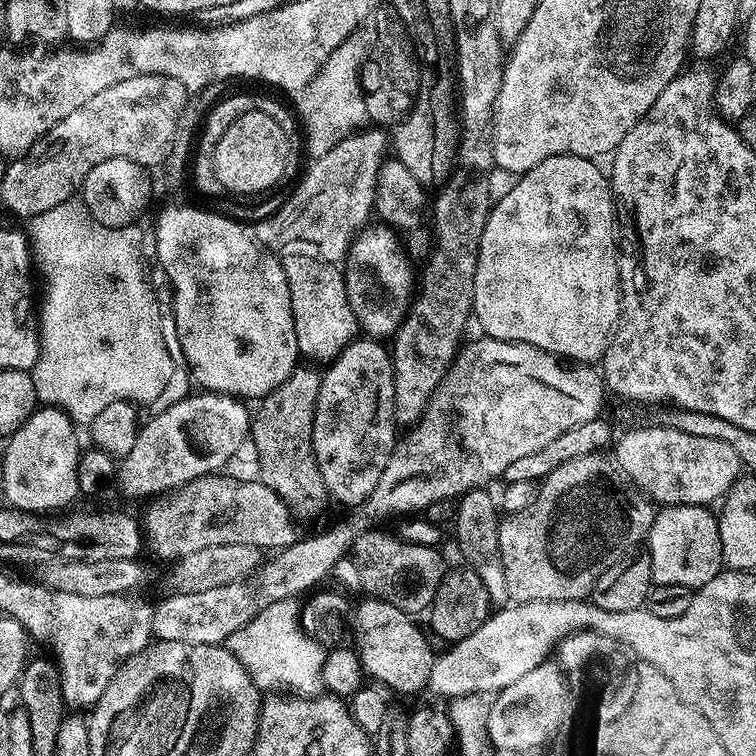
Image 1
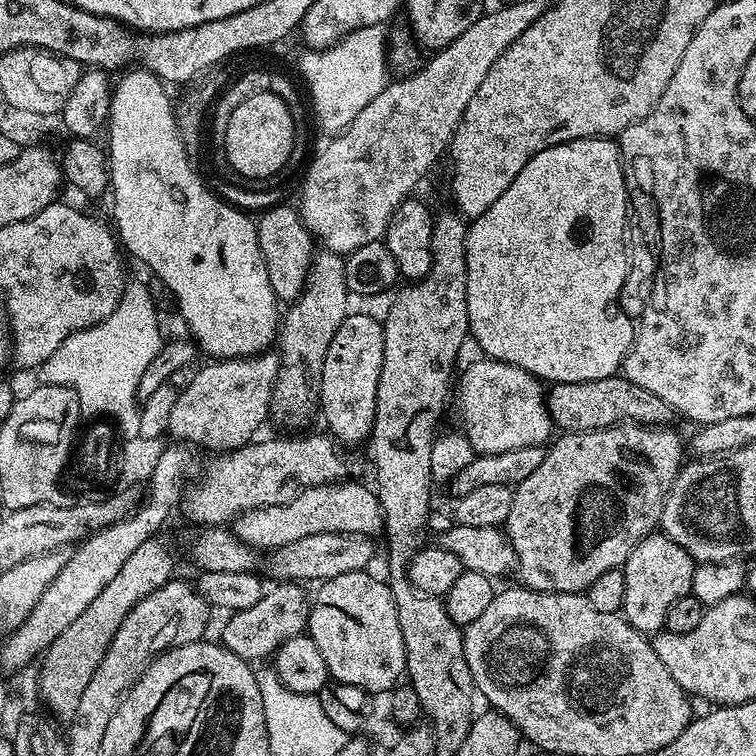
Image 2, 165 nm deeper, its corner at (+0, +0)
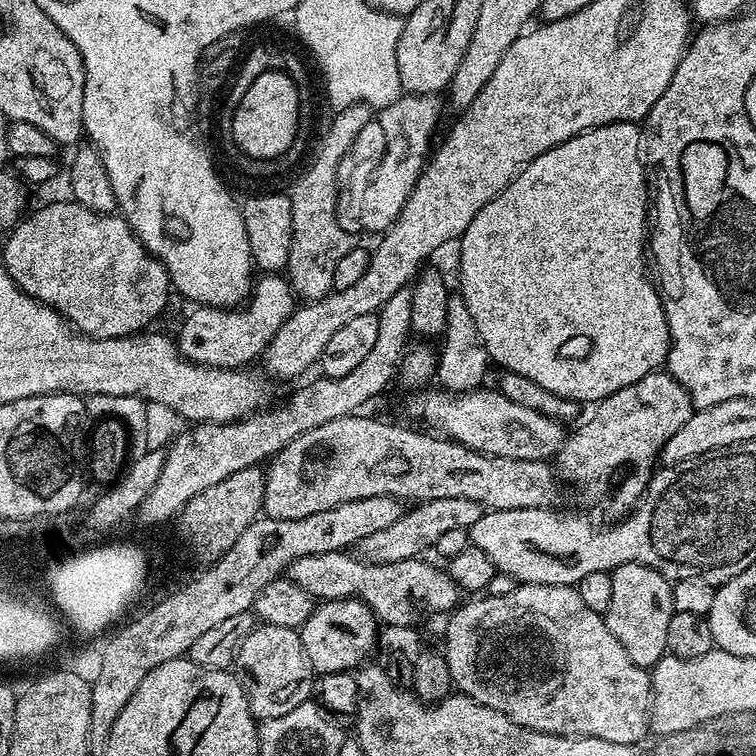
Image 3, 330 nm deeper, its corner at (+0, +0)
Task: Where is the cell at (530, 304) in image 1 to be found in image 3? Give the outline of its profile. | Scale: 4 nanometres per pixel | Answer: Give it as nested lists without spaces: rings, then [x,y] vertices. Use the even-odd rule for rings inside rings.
[[[635,123],[607,124],[591,128],[588,132],[578,134],[534,158],[520,173],[511,180],[478,214],[474,222],[466,226],[458,241],[460,247],[460,288],[466,307],[478,326],[478,334],[488,351],[489,361],[493,365],[501,364],[505,372],[522,374],[530,378],[541,388],[562,398],[575,400],[580,406],[595,405],[605,400],[610,394],[630,386],[646,374],[657,371],[667,361],[668,323],[664,313],[664,300],[657,285],[644,273],[644,256],[646,260],[646,224],[644,215],[650,212],[650,188],[646,183],[646,165],[642,159],[642,132]]]

